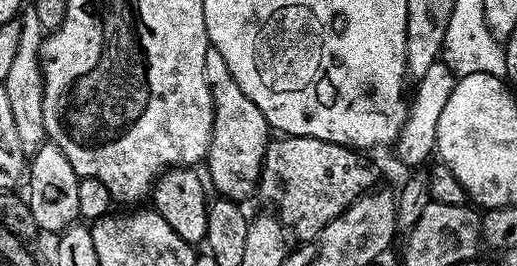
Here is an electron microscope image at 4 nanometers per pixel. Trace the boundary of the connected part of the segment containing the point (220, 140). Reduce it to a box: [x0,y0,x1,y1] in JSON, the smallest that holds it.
[204,48,272,200]

